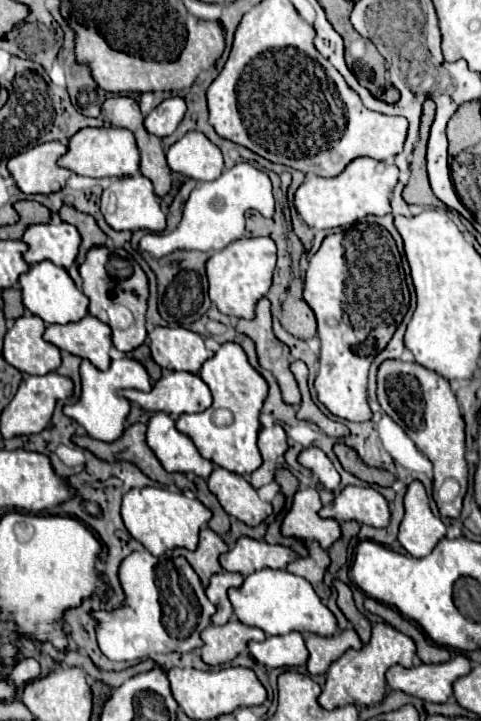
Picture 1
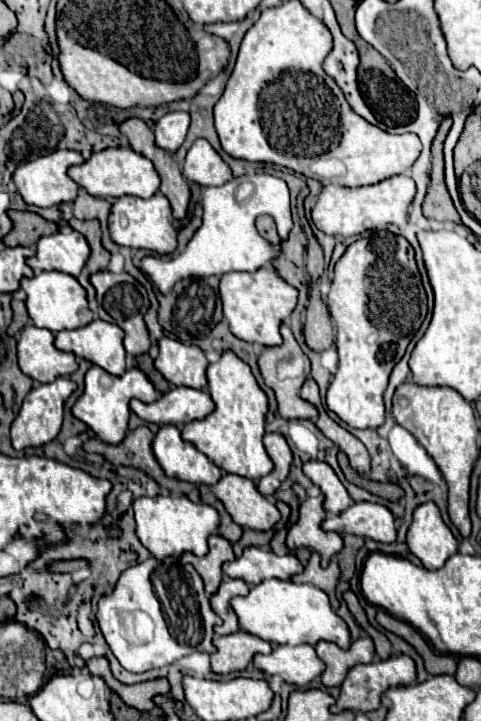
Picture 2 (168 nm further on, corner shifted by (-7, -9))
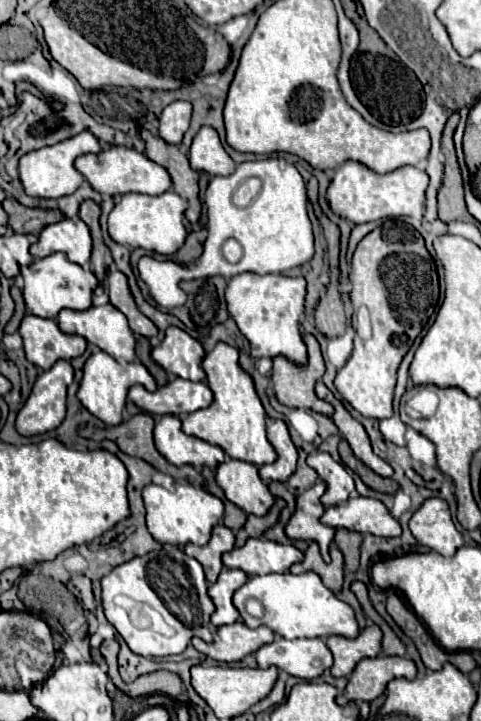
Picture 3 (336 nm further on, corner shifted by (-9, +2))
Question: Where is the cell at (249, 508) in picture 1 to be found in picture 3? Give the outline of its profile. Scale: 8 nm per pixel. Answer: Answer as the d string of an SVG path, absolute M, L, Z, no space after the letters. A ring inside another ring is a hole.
M228 458L218 466L216 482L224 490L226 498L246 514L264 516L274 504L274 496L260 480L258 468L250 462Z

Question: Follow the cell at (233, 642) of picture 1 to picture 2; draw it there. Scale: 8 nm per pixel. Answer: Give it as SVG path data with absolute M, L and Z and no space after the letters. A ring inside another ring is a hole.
M240 629L232 635L214 635L216 653L210 655L210 665L214 673L234 673L244 671L256 653L268 655L272 651L270 643Z

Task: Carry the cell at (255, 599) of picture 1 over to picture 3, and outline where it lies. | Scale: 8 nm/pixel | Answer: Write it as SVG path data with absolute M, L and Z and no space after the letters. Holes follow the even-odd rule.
M304 572L304 574L266 574L266 576L250 576L248 582L236 590L234 594L234 606L238 608L244 624L248 628L258 628L258 626L268 626L272 628L278 636L282 638L328 638L328 636L346 636L346 638L356 638L358 636L358 622L354 618L354 610L336 598L332 590L328 590L314 572ZM248 598L256 598L264 606L264 616L254 618L246 612L244 604Z

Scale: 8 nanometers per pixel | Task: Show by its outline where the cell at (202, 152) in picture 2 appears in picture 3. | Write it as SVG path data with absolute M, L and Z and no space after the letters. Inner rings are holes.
M202 126L190 148L190 166L208 174L228 176L236 170L234 160L224 150L218 132L210 126Z

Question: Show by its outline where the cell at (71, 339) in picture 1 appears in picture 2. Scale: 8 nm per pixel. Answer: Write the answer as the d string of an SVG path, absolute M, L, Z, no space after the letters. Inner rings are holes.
M96 319L86 327L56 333L54 345L60 351L74 353L76 357L82 357L102 367L110 375L122 375L124 357L126 357L122 339L124 339L124 331L120 331L120 327Z

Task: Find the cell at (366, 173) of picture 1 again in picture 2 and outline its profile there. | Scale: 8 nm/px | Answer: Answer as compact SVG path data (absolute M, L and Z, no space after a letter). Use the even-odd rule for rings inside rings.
M394 175L380 183L354 187L354 189L340 187L340 185L326 185L312 209L312 221L320 231L334 237L336 235L352 237L370 229L378 231L384 229L388 223L402 229L406 227L406 211L414 193L416 193L416 185L408 175Z

